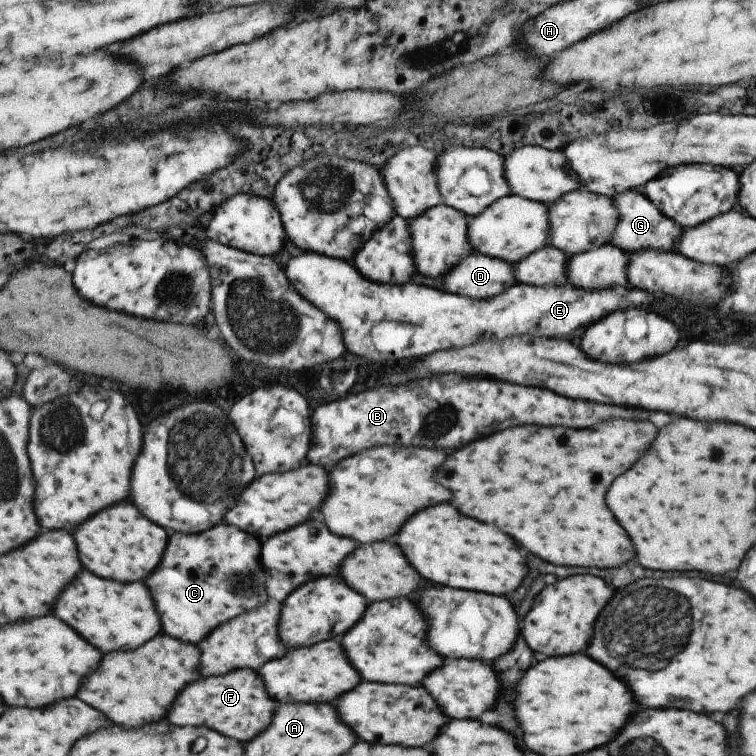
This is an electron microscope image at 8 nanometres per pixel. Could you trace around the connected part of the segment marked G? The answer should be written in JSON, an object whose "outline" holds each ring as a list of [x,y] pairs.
{"outline":[[[630,189],[612,198],[619,210],[619,223],[610,244],[621,248],[627,254],[654,249],[655,251],[676,253],[683,228],[671,218],[664,216],[659,208],[646,196]]]}

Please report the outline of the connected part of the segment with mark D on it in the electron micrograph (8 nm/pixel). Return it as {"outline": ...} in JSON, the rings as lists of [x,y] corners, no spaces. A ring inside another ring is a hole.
{"outline":[[[476,252],[463,258],[445,279],[448,292],[478,300],[494,298],[517,282],[509,262]]]}

